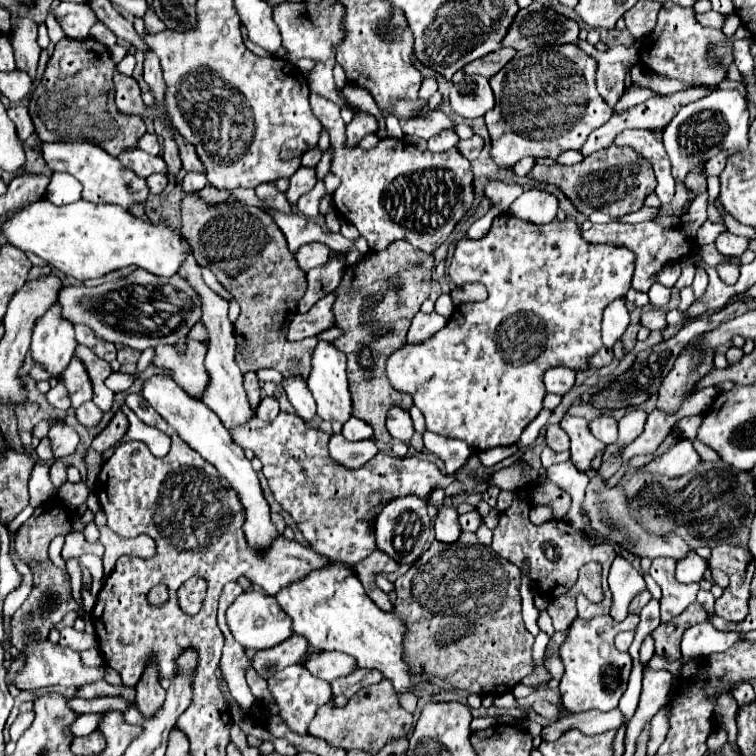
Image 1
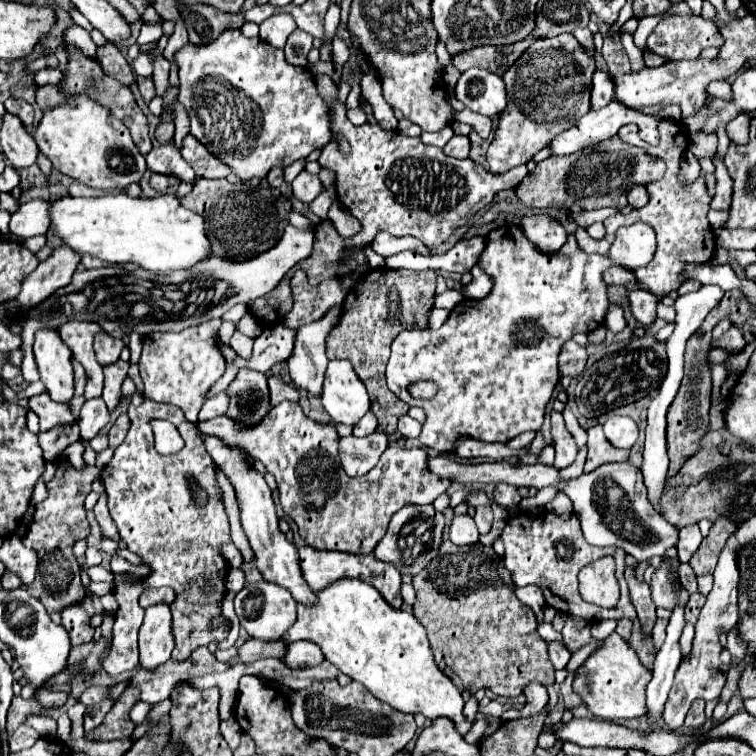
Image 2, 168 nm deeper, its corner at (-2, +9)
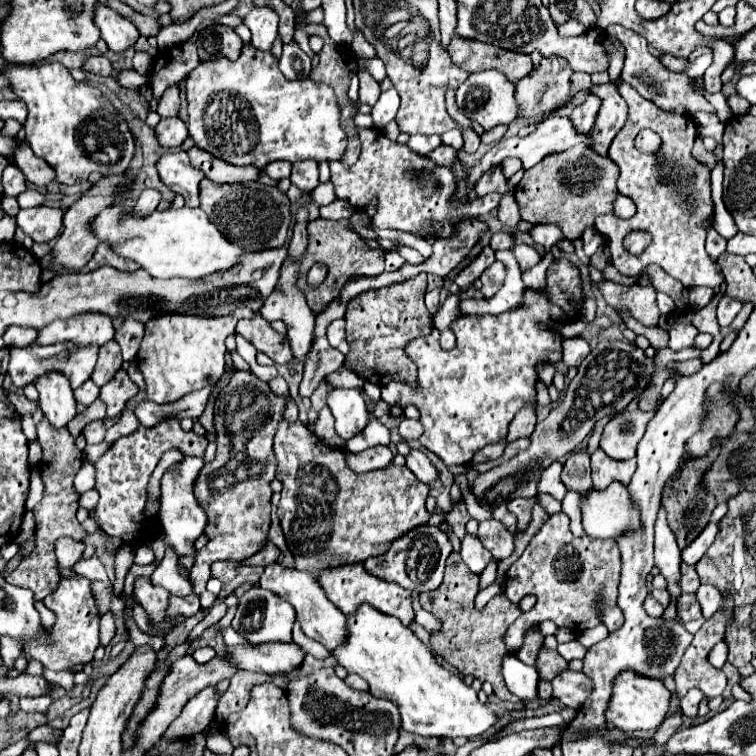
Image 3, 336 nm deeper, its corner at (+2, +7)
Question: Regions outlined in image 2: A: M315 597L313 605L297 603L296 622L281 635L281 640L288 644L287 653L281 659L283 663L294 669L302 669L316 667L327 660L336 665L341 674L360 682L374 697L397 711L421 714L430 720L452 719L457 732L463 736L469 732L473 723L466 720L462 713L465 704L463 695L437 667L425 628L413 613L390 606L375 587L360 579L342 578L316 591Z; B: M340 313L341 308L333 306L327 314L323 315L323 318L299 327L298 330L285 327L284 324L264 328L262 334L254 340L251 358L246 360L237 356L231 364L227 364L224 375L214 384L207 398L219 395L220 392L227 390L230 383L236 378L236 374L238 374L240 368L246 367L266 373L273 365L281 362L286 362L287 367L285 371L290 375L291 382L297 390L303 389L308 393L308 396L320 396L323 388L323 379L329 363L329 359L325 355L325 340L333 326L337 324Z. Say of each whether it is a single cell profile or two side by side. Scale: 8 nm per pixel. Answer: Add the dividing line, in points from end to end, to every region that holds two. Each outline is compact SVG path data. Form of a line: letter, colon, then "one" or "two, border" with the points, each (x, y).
A: two, border (288, 644), (301, 639), (313, 641), (319, 647), (325, 659)
B: two, border (297, 330), (292, 350), (286, 361)

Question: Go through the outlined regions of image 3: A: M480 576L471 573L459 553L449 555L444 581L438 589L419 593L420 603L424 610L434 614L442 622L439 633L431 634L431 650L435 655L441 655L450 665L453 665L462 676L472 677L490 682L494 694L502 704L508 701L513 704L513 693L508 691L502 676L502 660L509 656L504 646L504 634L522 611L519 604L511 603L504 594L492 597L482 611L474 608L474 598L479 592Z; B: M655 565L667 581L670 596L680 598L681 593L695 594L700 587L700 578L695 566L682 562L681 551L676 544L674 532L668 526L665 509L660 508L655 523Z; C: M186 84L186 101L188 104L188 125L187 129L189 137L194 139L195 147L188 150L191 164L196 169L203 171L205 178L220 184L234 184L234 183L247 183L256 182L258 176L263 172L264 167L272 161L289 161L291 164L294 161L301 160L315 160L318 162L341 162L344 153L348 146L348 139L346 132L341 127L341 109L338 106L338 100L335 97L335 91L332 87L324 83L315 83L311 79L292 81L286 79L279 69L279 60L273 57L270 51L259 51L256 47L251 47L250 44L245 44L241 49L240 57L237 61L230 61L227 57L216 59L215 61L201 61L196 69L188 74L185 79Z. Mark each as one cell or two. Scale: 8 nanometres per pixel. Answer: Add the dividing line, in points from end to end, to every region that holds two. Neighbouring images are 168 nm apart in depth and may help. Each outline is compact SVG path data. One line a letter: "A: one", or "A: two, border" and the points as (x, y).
A: one
B: two, border (681, 561), (678, 580), (681, 592)
C: two, border (195, 146), (231, 164), (253, 164), (262, 170)

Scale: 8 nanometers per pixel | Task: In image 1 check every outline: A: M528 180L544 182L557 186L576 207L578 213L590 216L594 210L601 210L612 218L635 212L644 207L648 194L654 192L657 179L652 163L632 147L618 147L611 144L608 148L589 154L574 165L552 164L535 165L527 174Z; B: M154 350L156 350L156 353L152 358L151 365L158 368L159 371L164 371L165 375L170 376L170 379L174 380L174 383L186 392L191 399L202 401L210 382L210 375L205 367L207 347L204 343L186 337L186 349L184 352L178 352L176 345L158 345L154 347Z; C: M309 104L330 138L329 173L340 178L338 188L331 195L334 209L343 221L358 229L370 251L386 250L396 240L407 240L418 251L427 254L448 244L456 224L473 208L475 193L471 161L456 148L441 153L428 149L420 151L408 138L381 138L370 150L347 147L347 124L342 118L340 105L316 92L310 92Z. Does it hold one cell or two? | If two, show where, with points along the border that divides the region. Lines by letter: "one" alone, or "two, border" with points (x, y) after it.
A: one
B: one
C: one

